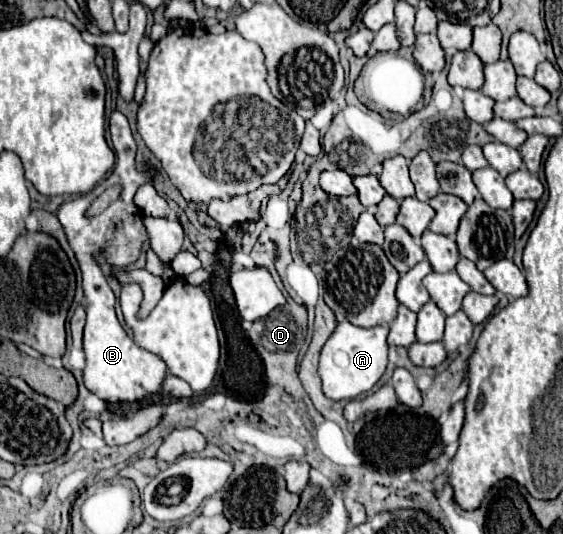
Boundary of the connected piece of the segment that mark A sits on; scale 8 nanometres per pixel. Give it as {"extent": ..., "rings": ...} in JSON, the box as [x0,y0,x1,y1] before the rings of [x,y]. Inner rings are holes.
{"extent":[319,320,389,400],"rings":[[[347,320],[339,322],[331,338],[321,350],[319,374],[323,380],[323,392],[331,400],[351,400],[363,392],[369,392],[377,380],[383,376],[387,366],[387,336],[389,326],[375,328],[359,328],[349,324]]]}

